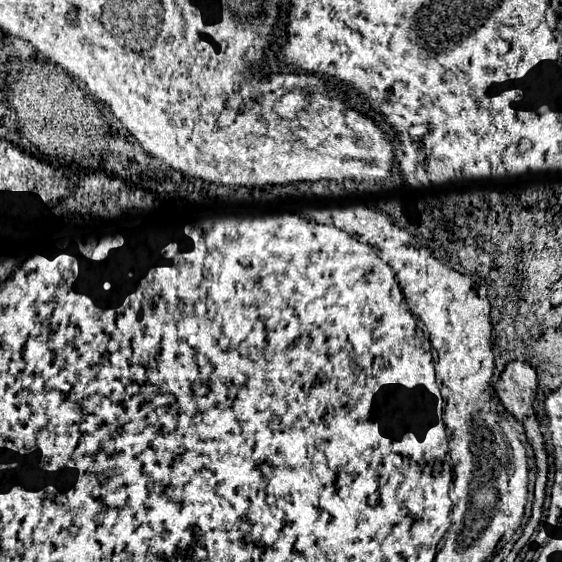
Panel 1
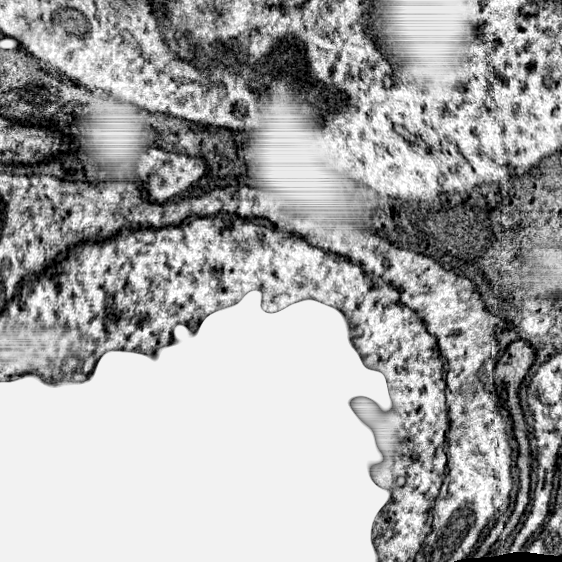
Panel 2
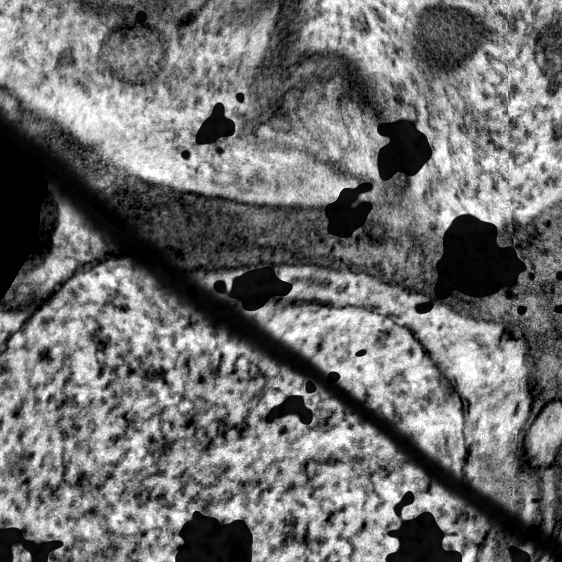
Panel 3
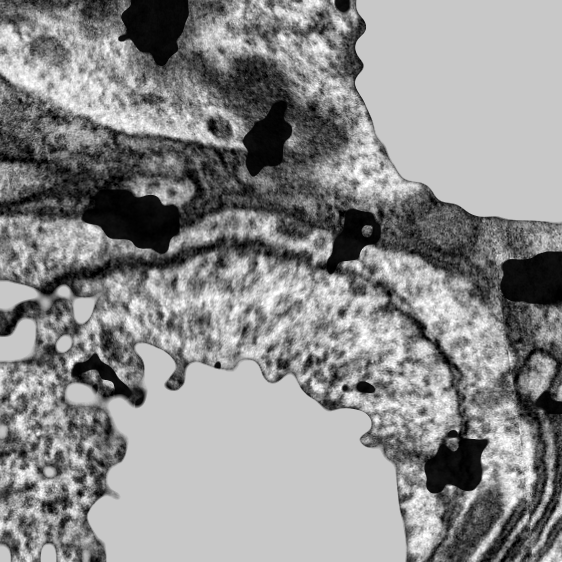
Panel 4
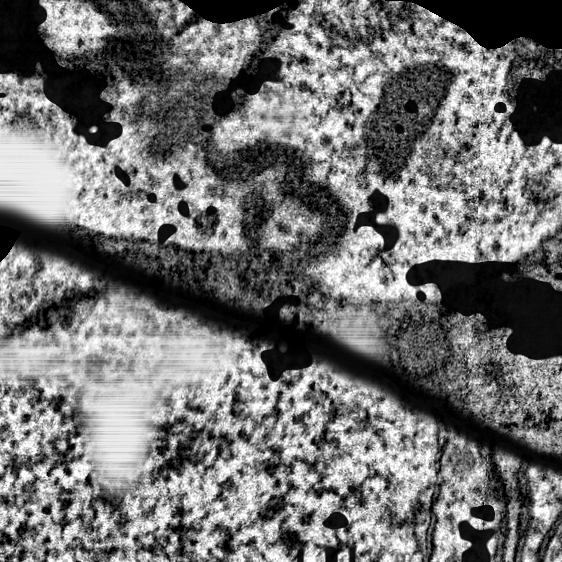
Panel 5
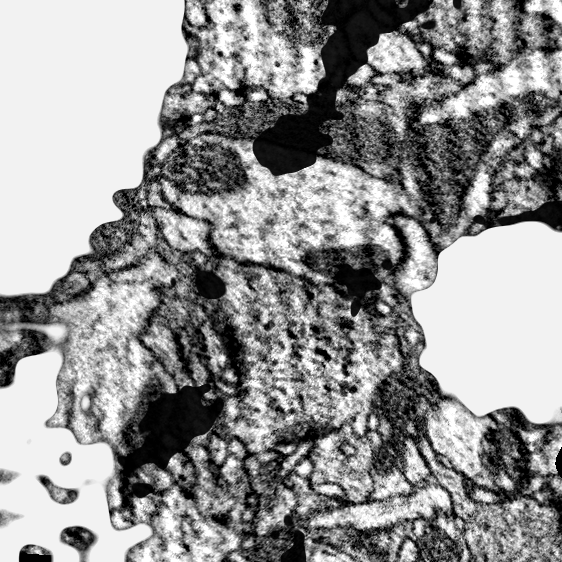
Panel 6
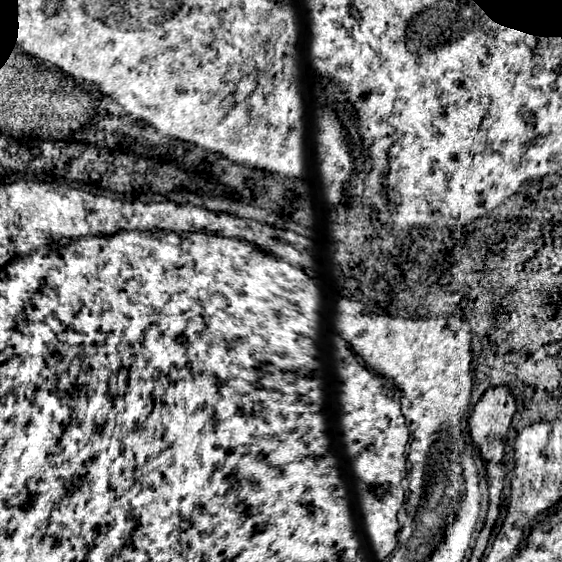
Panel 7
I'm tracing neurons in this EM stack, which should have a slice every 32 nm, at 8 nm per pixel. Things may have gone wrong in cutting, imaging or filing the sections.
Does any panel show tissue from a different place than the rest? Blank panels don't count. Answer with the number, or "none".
6

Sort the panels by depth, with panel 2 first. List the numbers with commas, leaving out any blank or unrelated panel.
2, 4, 5, 3, 1, 7

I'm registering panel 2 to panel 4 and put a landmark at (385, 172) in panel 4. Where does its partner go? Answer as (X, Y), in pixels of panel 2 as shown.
(398, 156)

